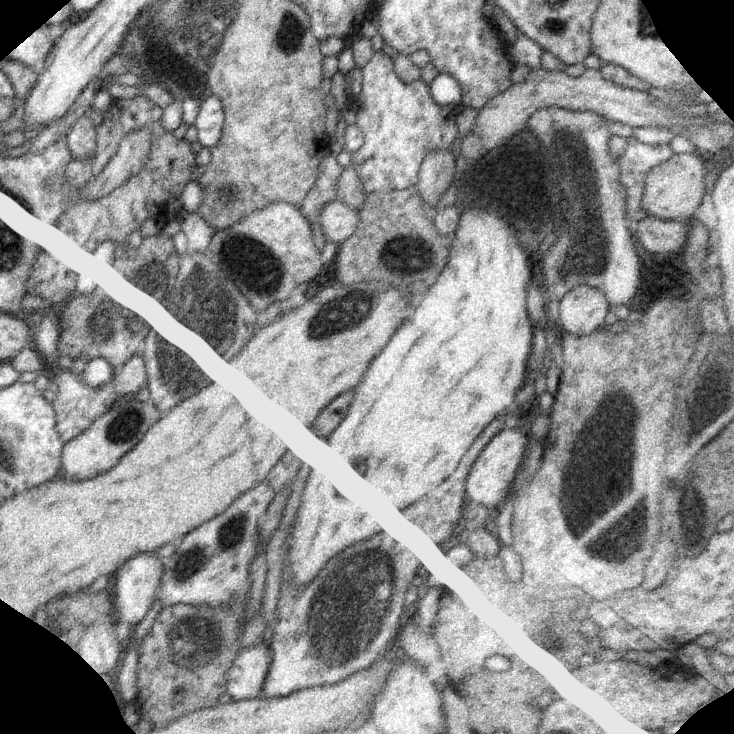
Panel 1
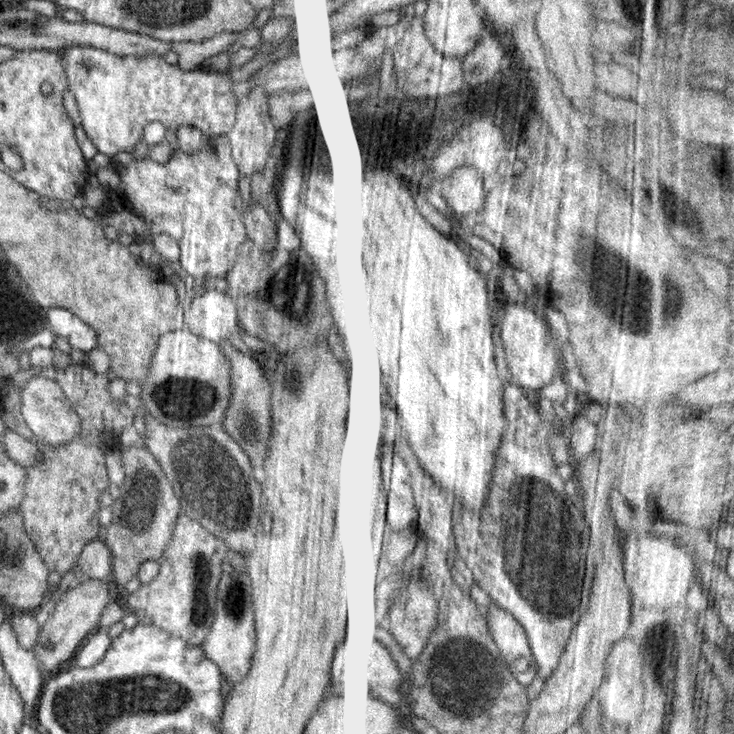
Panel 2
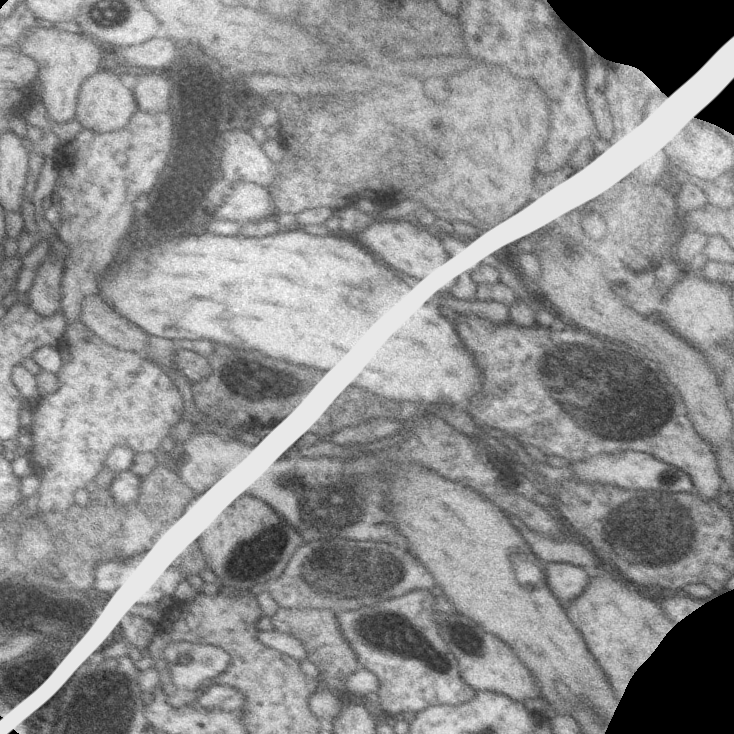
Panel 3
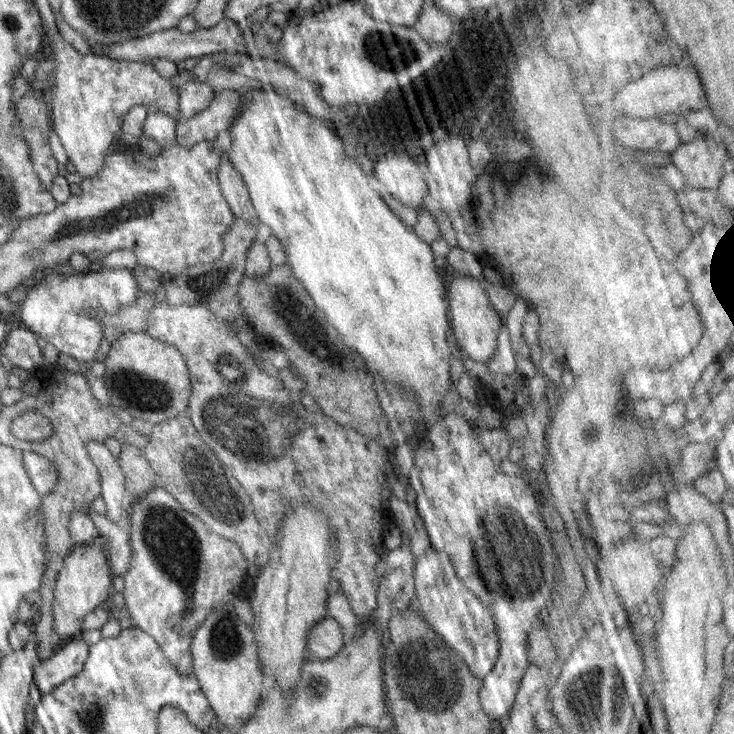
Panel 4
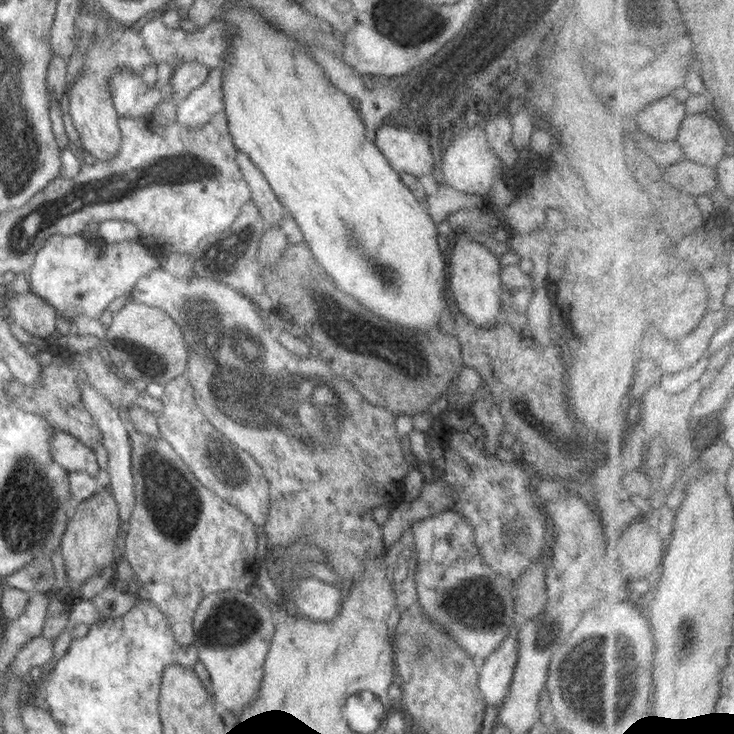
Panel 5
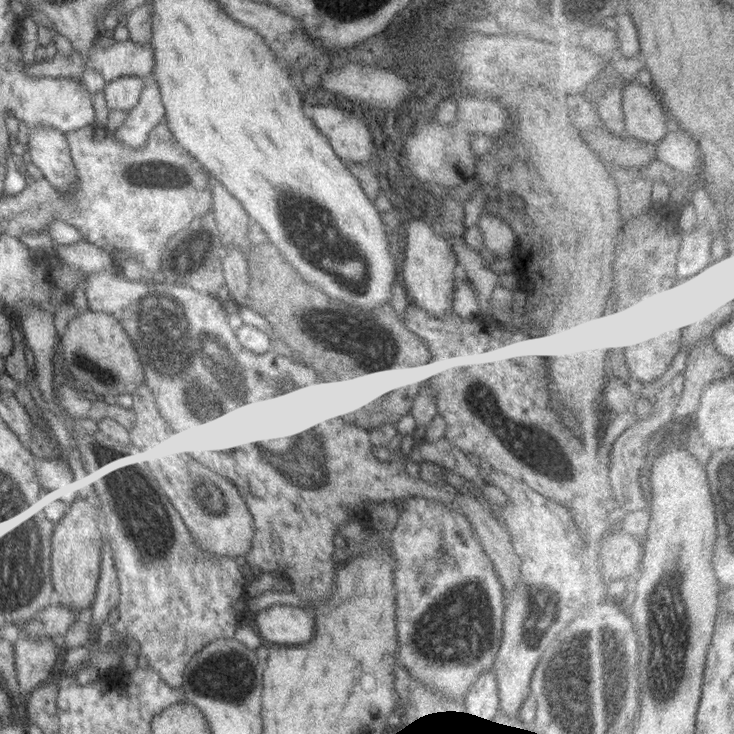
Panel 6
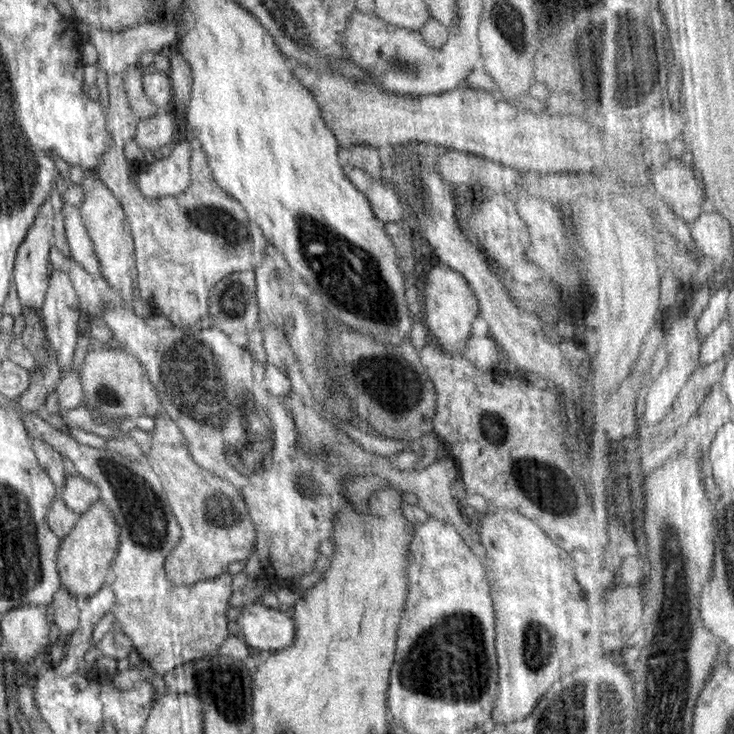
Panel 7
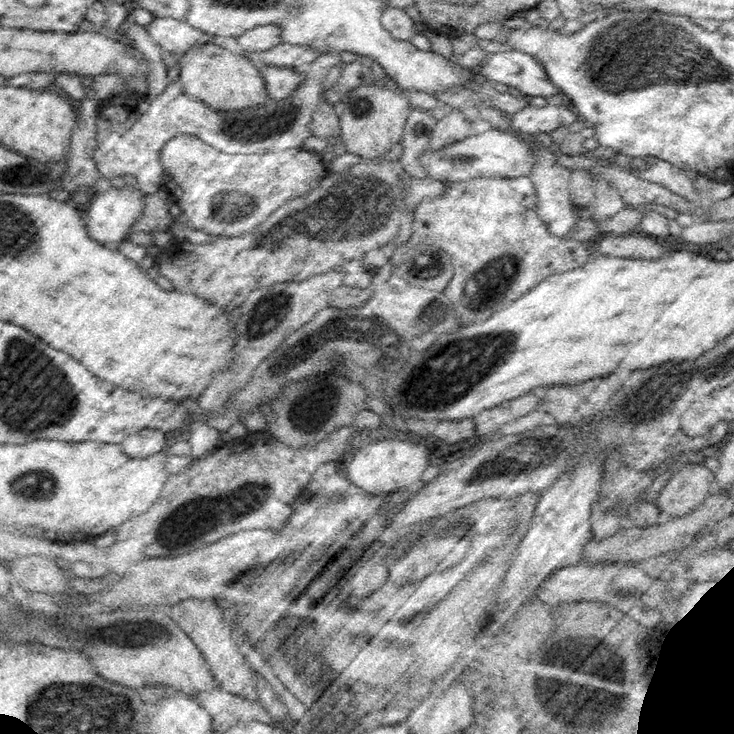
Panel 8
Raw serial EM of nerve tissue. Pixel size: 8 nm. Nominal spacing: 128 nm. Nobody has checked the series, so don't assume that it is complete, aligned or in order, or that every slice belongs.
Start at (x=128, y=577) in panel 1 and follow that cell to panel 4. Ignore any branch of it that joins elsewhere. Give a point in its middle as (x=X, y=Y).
(x=326, y=640)

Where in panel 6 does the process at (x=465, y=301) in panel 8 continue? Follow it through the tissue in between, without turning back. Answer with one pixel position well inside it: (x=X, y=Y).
(x=129, y=200)

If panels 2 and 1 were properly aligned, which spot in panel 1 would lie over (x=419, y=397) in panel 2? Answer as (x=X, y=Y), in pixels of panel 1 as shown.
(x=389, y=409)

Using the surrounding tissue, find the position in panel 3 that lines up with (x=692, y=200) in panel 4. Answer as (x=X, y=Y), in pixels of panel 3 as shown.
(x=441, y=1)

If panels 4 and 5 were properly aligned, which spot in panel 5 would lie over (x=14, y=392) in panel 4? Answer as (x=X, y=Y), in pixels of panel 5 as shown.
(x=21, y=358)

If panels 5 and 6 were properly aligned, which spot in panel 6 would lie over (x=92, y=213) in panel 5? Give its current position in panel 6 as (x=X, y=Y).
(x=44, y=220)

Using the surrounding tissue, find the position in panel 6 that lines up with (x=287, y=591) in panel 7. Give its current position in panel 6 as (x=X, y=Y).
(x=289, y=580)

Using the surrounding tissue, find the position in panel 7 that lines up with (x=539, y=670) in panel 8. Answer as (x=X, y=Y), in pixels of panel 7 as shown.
(x=609, y=108)

